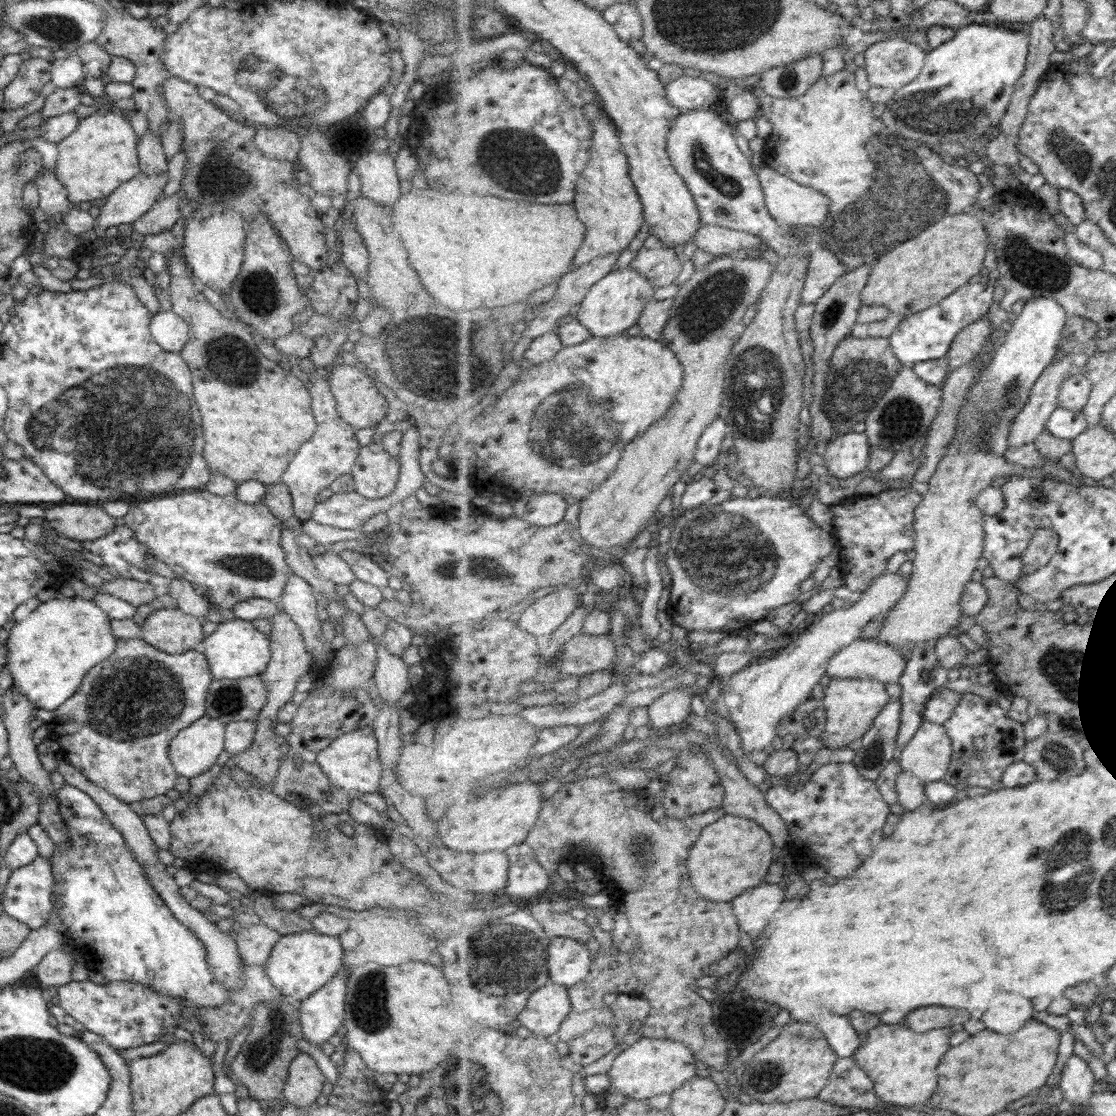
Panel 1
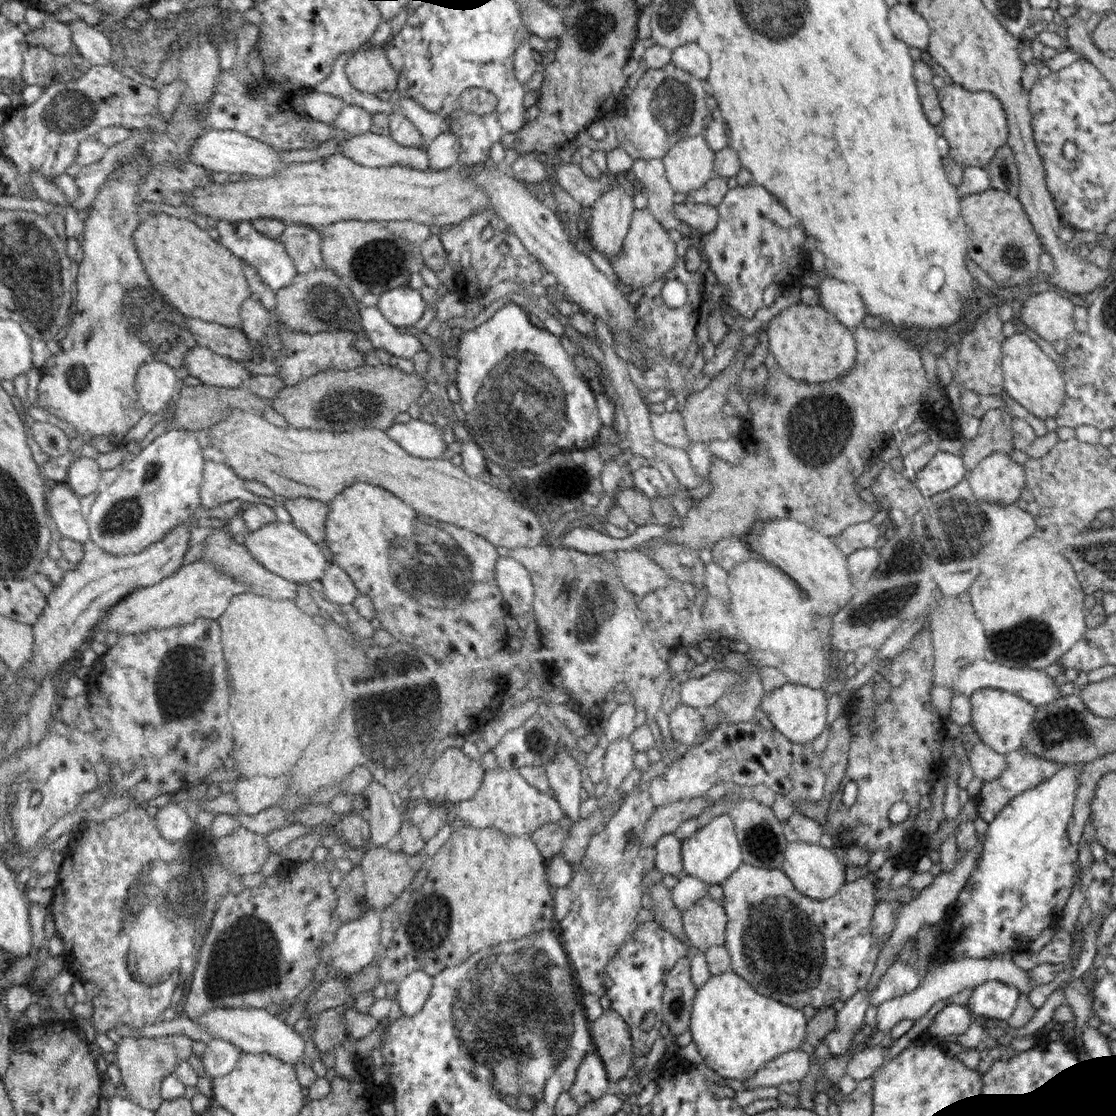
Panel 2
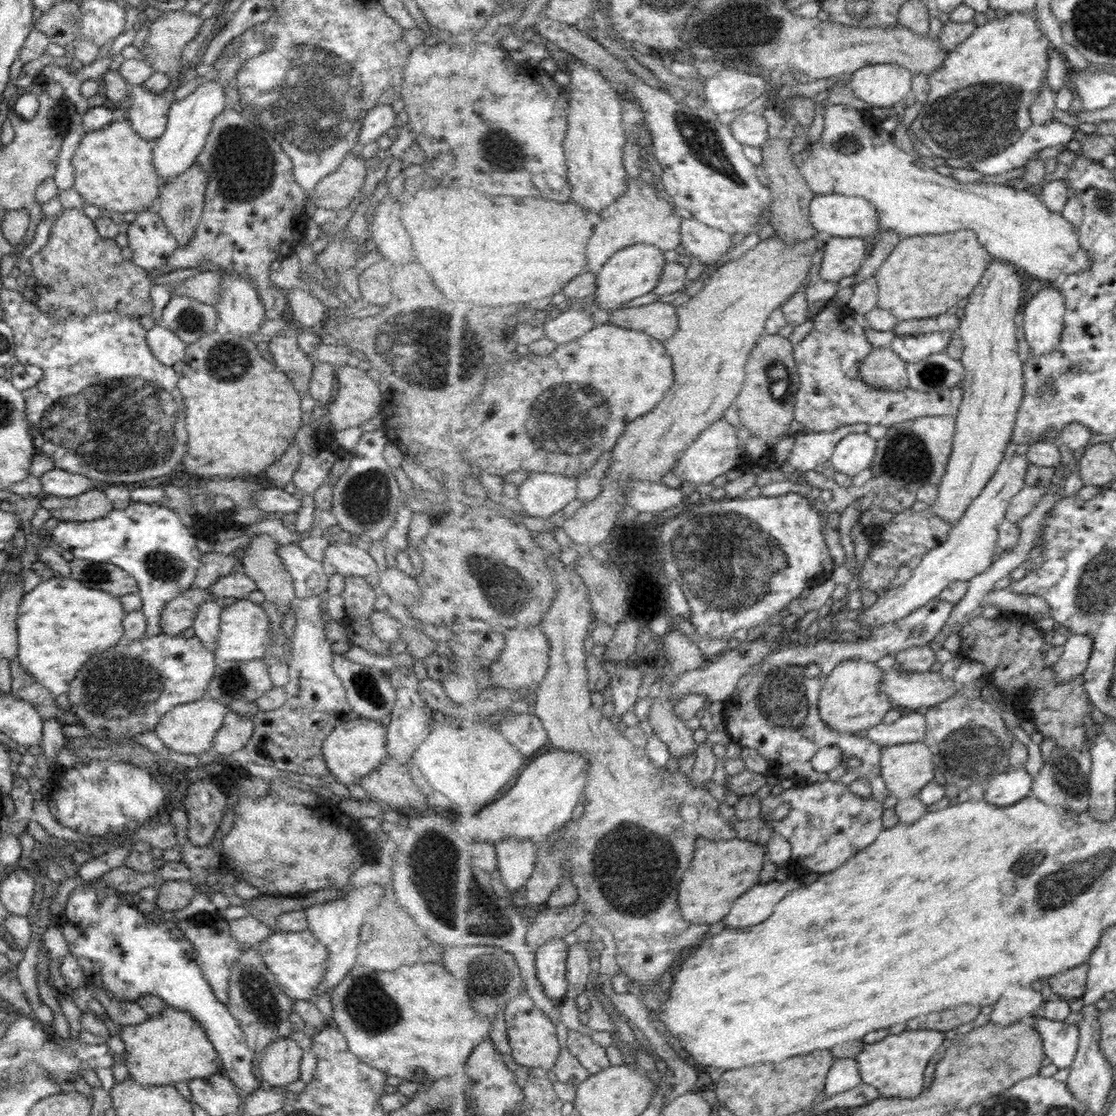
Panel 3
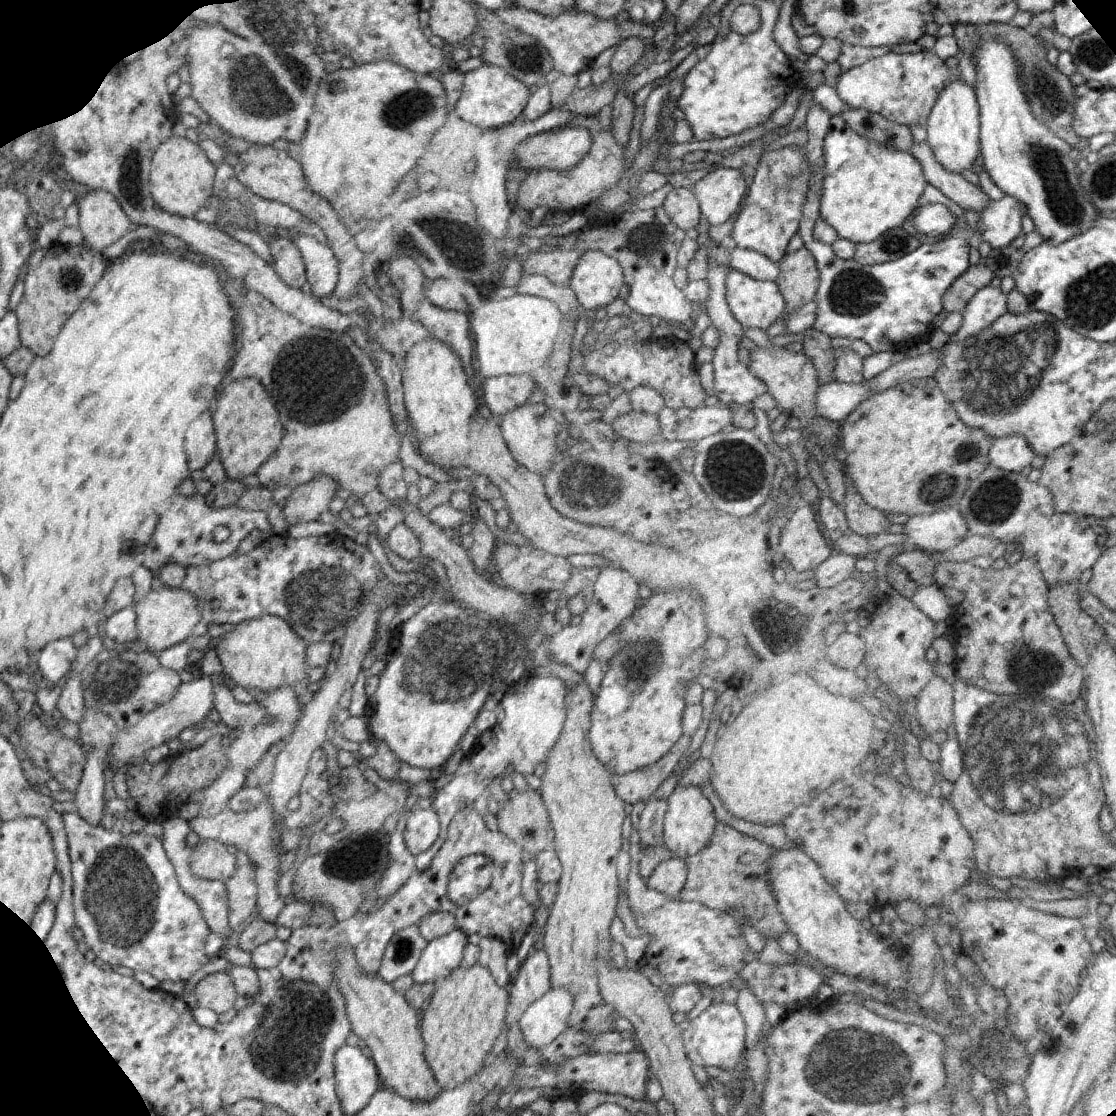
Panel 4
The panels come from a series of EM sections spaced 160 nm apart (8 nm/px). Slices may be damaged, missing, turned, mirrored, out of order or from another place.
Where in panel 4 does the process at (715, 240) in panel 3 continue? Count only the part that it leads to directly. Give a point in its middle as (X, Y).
(668, 876)

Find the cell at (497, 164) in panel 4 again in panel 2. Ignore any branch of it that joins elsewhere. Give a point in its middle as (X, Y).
(1033, 685)

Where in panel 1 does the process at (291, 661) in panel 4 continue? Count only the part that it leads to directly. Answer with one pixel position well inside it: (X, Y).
(851, 706)

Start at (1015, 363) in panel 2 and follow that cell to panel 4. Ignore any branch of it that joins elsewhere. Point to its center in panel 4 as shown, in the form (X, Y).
(180, 179)

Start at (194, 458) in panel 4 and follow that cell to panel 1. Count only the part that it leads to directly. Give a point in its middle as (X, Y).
(753, 909)

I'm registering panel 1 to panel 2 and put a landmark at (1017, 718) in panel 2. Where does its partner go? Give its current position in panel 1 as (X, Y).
(298, 978)

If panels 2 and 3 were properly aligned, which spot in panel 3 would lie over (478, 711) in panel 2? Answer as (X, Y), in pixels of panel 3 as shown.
(408, 427)

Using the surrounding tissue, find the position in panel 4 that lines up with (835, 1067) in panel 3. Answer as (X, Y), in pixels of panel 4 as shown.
(21, 349)

